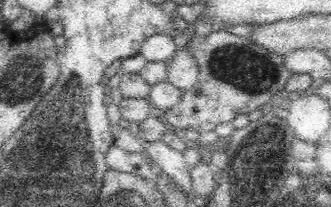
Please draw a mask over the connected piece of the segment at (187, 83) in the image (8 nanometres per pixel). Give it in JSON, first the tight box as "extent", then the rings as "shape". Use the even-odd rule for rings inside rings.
{"extent":[166,33,199,91],"shape":[[[189,33],[185,41],[186,46],[175,53],[167,66],[166,81],[182,91],[190,90],[199,78],[198,63],[187,47],[191,38],[192,33]]]}

